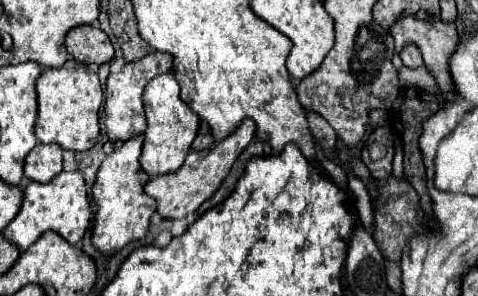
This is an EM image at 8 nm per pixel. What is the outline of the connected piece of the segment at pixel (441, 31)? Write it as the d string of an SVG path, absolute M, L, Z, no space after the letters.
M406 16L406 18L400 18L392 30L390 30L394 42L396 42L396 52L400 54L400 50L406 46L406 44L416 44L422 58L424 58L424 64L428 68L428 72L436 78L440 90L444 94L448 92L454 92L454 86L452 86L452 78L450 78L450 72L448 72L448 58L454 54L456 46L458 46L458 32L456 32L456 24L454 22L422 22L418 20L416 16Z

